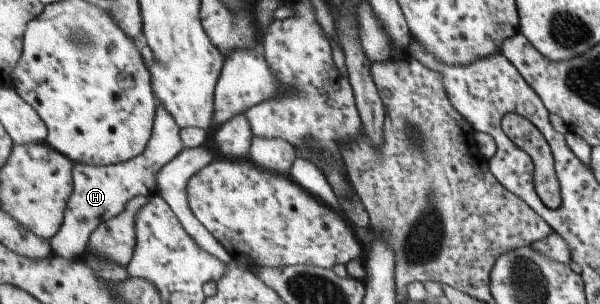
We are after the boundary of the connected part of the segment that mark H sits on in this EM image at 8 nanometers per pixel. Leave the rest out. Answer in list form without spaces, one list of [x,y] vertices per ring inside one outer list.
[[[158,106],[156,123],[151,141],[145,152],[132,160],[115,165],[87,165],[77,163],[73,168],[73,196],[65,210],[64,226],[50,244],[54,253],[67,260],[79,259],[86,255],[89,240],[93,232],[111,218],[121,215],[133,198],[151,197],[158,194],[157,176],[186,149],[182,138],[182,129],[165,106]]]

